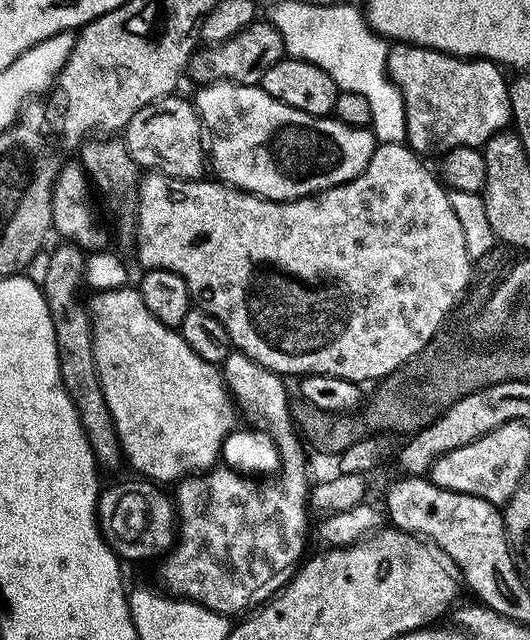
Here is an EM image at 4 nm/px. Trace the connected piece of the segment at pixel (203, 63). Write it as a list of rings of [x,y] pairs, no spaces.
[[[255,22],[222,44],[199,47],[190,58],[188,76],[198,86],[218,84],[222,80],[233,84],[261,85],[264,74],[268,74],[268,70],[272,70],[272,66],[276,66],[286,55],[285,42],[274,25],[269,22]]]

